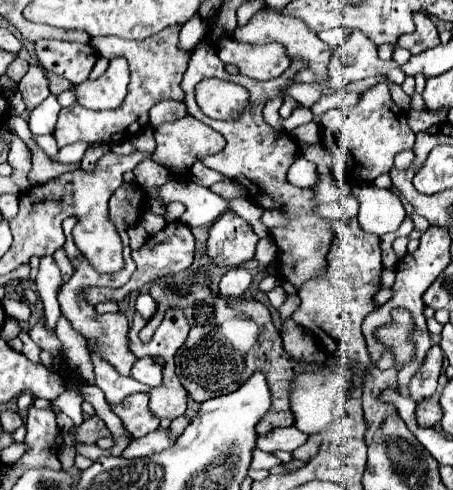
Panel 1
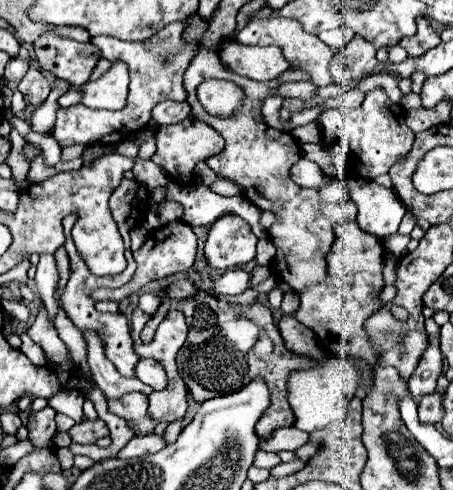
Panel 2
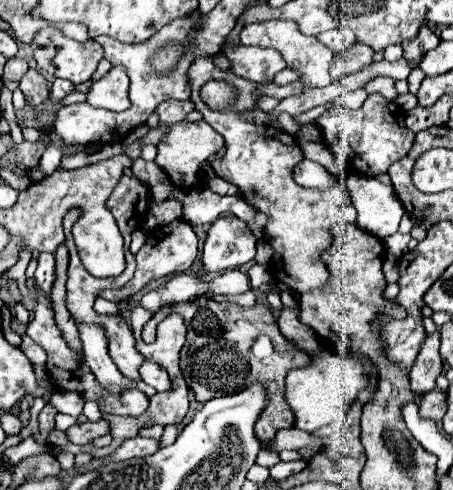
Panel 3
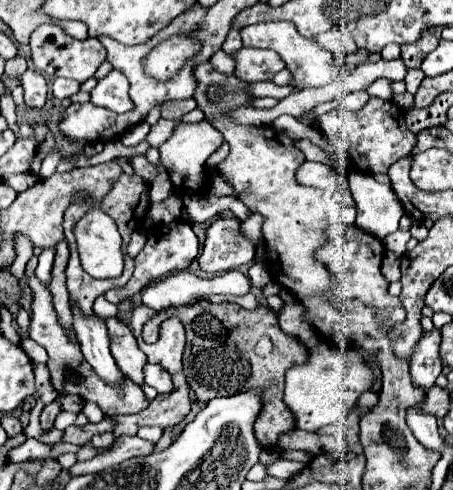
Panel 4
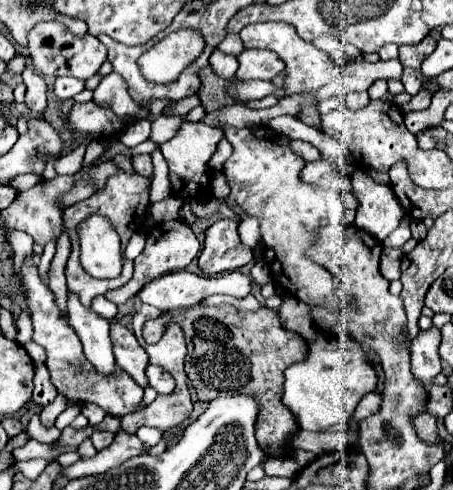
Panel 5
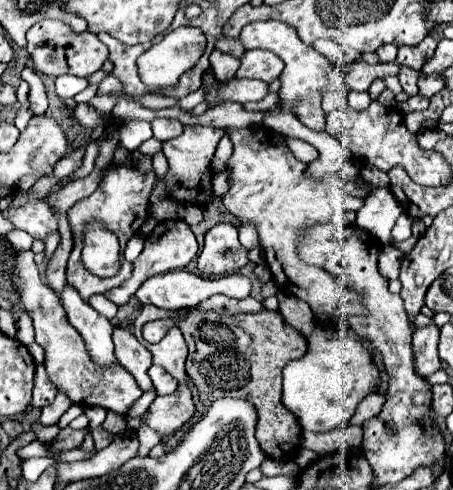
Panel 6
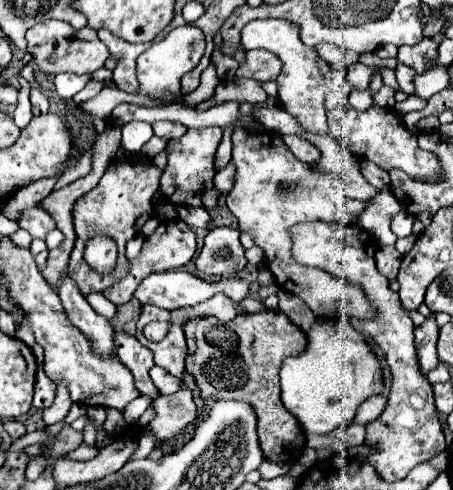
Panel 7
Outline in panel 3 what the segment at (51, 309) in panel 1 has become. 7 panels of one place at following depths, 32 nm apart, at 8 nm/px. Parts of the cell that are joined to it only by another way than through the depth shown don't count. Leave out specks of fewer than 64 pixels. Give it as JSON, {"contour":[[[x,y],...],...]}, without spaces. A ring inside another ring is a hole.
{"contour":[[[48,252],[40,253],[34,278],[38,286],[46,294],[50,306],[52,306],[51,289],[55,280],[54,254]]]}

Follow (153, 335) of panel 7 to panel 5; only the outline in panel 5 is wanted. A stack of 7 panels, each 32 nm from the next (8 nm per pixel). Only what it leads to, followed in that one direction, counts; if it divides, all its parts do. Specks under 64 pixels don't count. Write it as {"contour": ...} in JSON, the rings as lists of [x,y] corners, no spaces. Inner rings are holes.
{"contour":[[[204,302],[170,310],[154,320],[144,324],[144,340],[148,344],[156,342],[156,336],[162,334],[164,324],[168,320],[176,320],[188,342],[186,352],[186,376],[188,382],[194,386],[200,402],[210,402],[218,396],[236,396],[236,394],[252,394],[258,404],[258,424],[256,424],[256,440],[266,454],[276,458],[288,456],[288,446],[284,440],[298,430],[294,414],[282,404],[282,390],[284,390],[284,370],[290,364],[306,360],[308,344],[294,332],[282,330],[278,312],[270,308],[260,308],[256,312],[236,310],[234,306],[206,306]]]}

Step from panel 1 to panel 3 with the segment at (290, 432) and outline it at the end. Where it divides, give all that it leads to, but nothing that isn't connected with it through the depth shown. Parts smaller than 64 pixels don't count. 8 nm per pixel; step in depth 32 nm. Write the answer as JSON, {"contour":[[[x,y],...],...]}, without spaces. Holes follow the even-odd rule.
{"contour":[[[292,426],[288,430],[280,430],[276,434],[276,438],[272,442],[268,442],[268,444],[262,444],[262,448],[272,450],[272,452],[282,452],[282,450],[300,450],[304,446],[310,446],[310,448],[314,448],[318,452],[320,448],[324,448],[324,444],[326,444],[326,440],[314,438],[312,434],[296,430]]]}

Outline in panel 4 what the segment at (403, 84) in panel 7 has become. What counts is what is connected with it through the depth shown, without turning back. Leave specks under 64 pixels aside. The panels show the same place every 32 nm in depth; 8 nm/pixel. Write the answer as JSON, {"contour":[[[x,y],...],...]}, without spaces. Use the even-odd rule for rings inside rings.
{"contour":[[[410,70],[410,72],[408,72],[408,78],[404,78],[408,92],[410,92],[410,94],[416,94],[416,90],[418,90],[418,86],[420,86],[422,80],[424,80],[424,74],[422,74],[422,72]]]}

